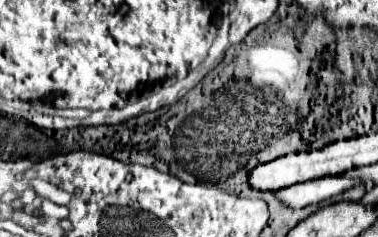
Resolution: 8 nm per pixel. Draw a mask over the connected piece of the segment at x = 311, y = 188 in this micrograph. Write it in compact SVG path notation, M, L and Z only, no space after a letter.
M327 175L321 179L313 179L313 181L305 181L305 183L297 183L297 185L279 189L277 197L281 201L285 201L291 209L299 209L299 207L305 207L311 203L325 201L325 199L339 195L355 185L359 185L359 181L345 179L341 175Z

